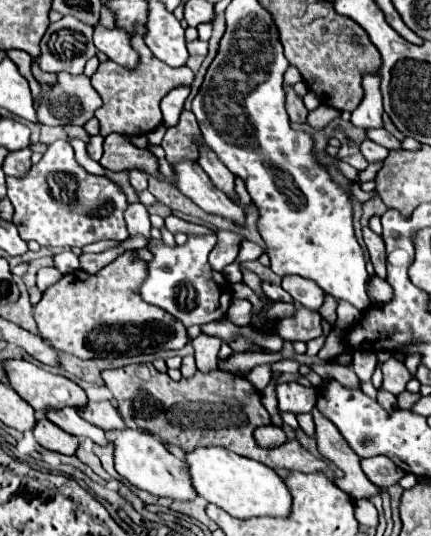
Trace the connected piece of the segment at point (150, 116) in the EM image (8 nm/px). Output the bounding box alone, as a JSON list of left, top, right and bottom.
[91,33,195,145]

